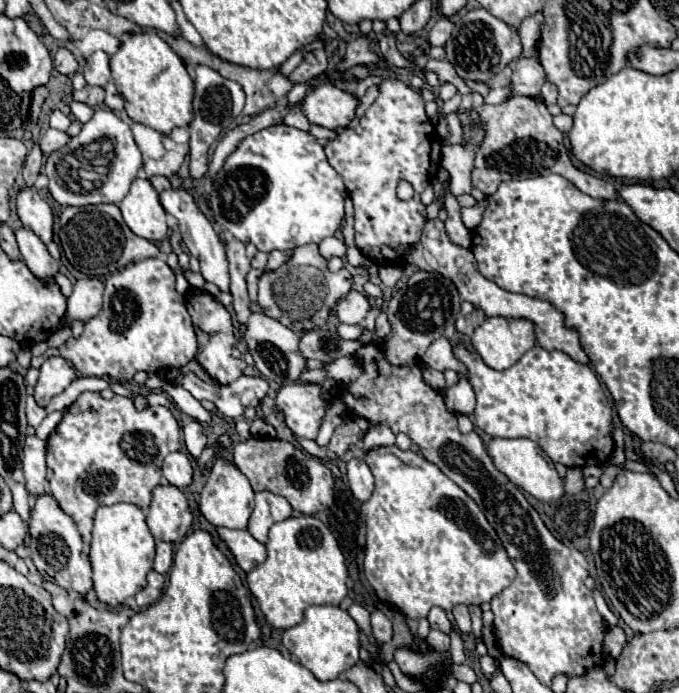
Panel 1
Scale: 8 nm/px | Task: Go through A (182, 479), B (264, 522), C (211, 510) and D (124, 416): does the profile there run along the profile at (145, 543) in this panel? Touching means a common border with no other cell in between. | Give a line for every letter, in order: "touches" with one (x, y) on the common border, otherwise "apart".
A: apart
B: apart
C: apart
D: touches (108, 505)

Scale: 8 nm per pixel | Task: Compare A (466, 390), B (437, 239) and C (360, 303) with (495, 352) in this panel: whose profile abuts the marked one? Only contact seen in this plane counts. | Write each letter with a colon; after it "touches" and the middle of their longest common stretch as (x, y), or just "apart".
A: apart
B: touches (518, 318)
C: apart

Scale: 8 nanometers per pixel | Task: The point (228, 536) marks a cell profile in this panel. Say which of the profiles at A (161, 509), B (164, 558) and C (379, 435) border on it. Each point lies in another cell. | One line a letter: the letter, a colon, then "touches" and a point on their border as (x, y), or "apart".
A: apart
B: apart
C: apart

